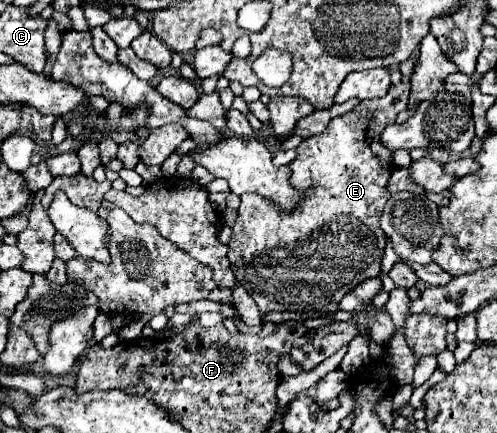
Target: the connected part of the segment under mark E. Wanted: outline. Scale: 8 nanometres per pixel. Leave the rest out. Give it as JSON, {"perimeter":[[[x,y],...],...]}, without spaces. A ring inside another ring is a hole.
{"perimeter":[[[409,58],[399,64],[403,80],[391,86],[389,92],[379,100],[369,100],[367,104],[357,104],[355,110],[347,112],[343,120],[331,120],[329,128],[319,136],[305,138],[297,148],[297,158],[289,164],[291,184],[295,188],[313,188],[311,196],[305,196],[299,206],[291,212],[281,212],[273,200],[259,194],[243,194],[241,206],[237,210],[237,222],[233,226],[233,236],[229,242],[229,260],[235,280],[247,288],[259,306],[261,314],[271,310],[277,312],[311,312],[327,306],[329,302],[339,302],[351,288],[367,278],[375,278],[381,272],[381,258],[385,254],[385,234],[379,226],[383,206],[389,200],[387,180],[393,172],[391,166],[381,166],[379,156],[371,150],[371,142],[385,130],[385,126],[395,124],[401,110],[407,108],[409,80],[415,70],[417,60]]]}

